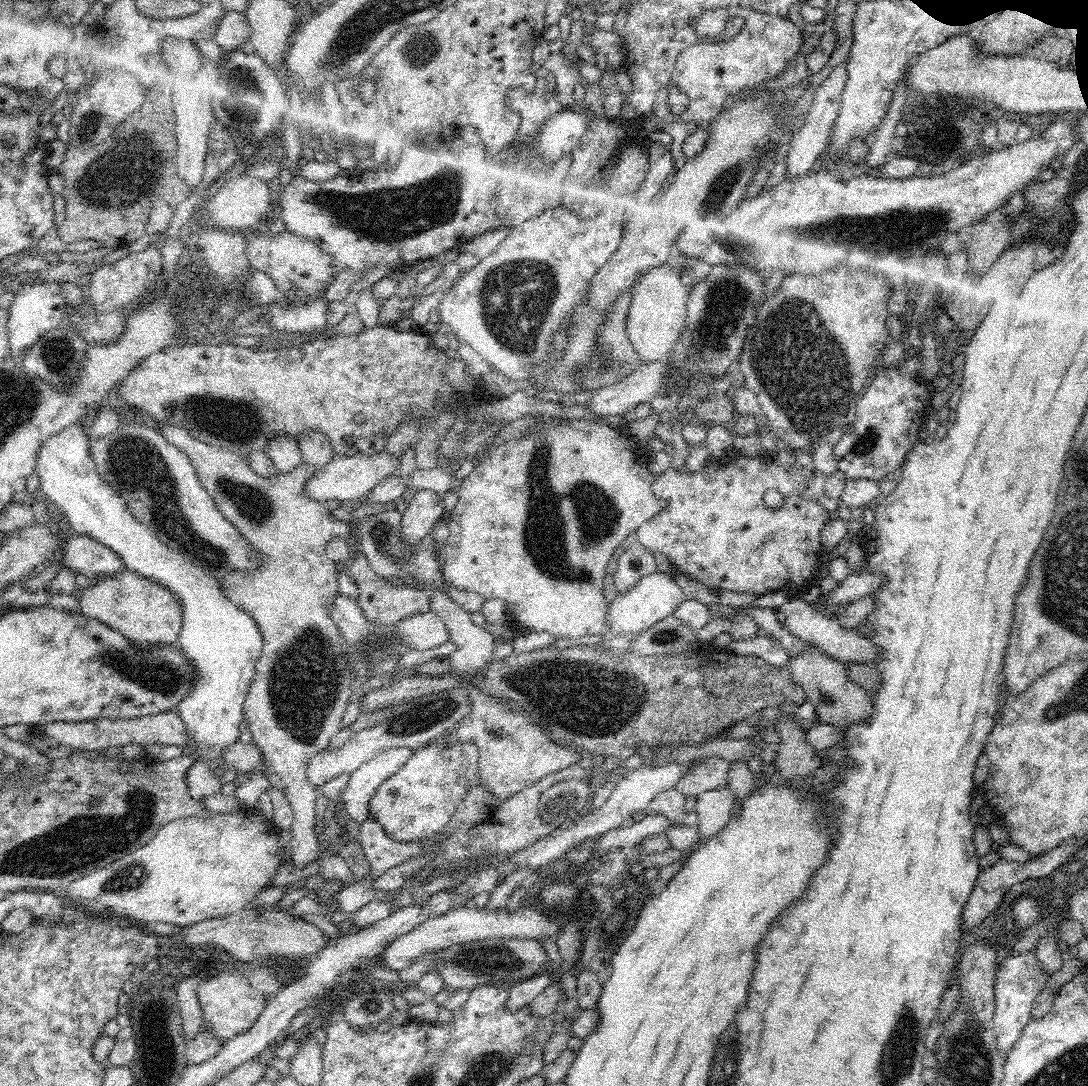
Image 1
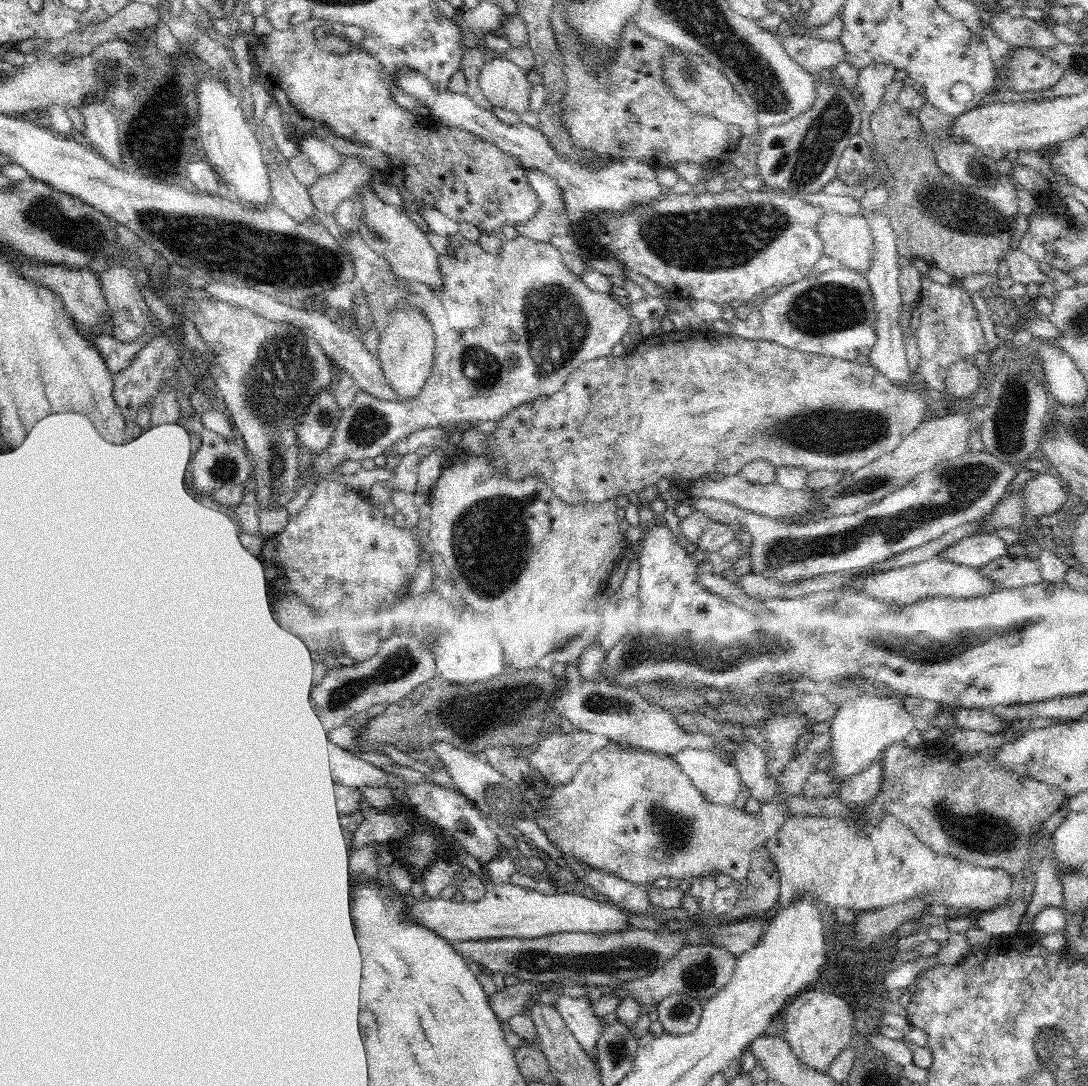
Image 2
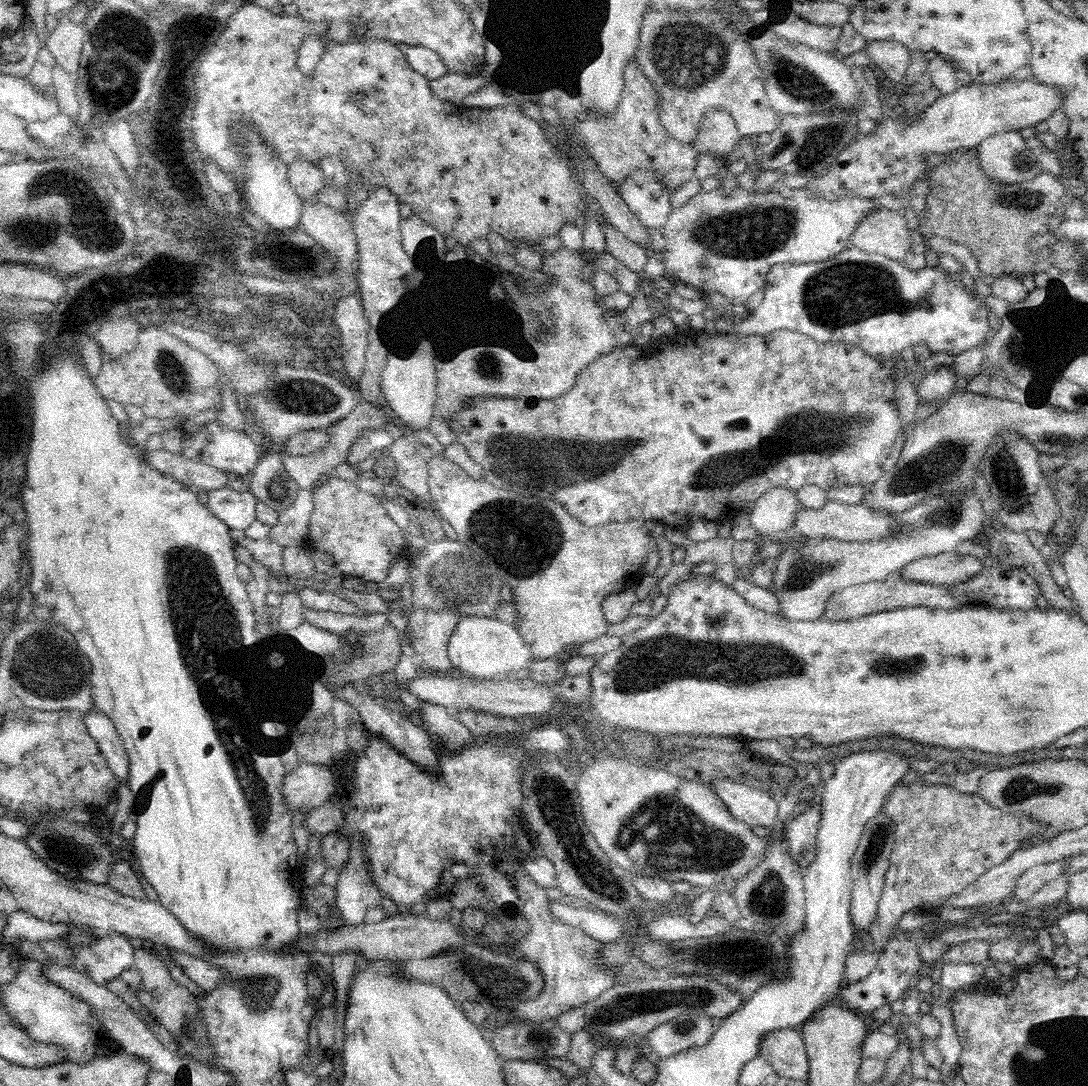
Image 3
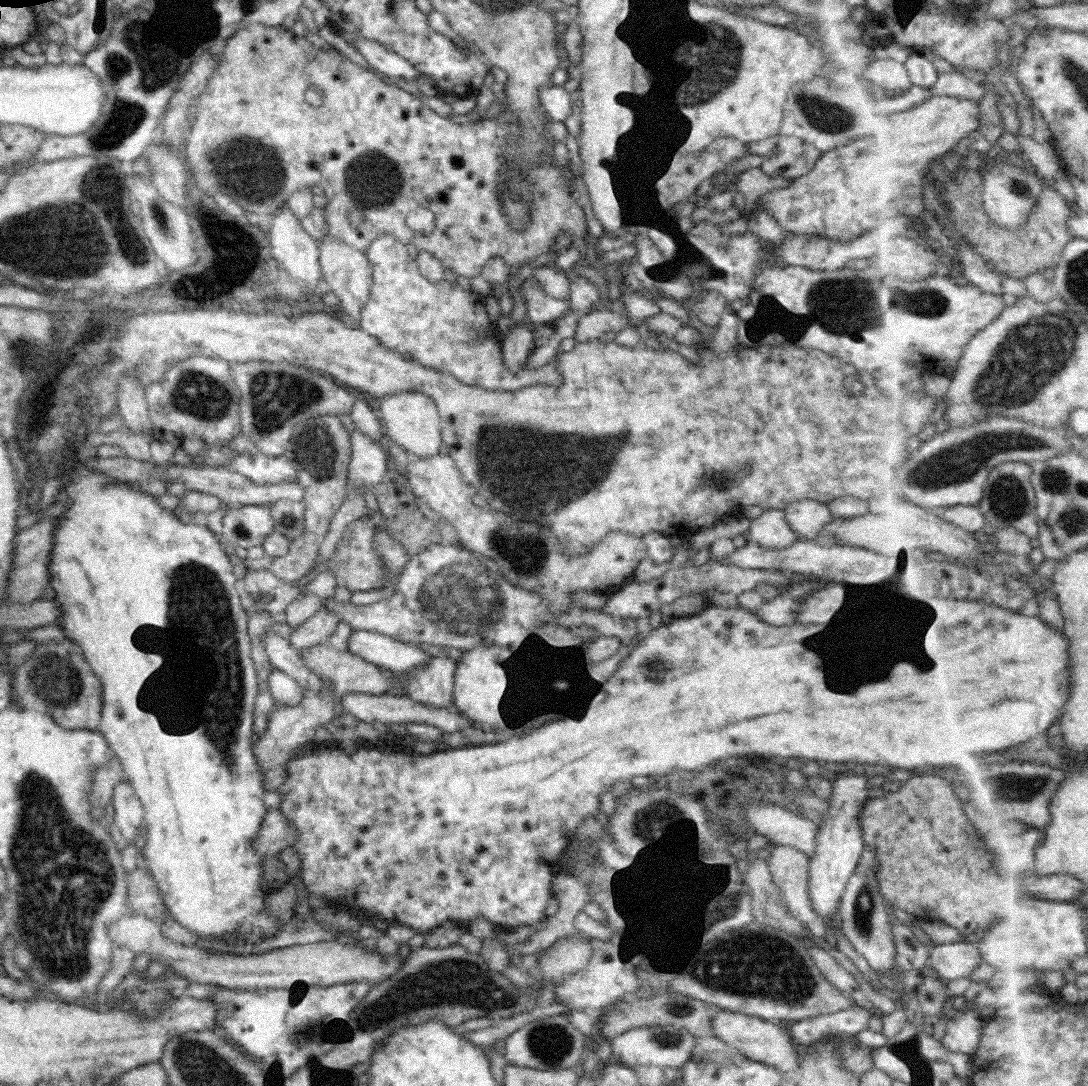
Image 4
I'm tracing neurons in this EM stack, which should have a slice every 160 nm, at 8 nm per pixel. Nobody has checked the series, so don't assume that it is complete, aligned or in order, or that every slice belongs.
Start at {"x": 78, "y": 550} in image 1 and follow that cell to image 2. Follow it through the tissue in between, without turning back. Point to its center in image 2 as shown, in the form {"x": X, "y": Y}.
{"x": 976, "y": 552}

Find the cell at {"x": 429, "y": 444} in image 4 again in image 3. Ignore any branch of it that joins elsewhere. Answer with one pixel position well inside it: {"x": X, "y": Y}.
{"x": 409, "y": 385}

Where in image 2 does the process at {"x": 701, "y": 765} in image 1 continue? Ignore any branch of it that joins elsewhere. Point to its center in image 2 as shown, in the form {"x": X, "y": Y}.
{"x": 341, "y": 800}

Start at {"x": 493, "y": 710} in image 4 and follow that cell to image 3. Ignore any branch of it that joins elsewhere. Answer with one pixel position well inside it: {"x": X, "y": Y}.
{"x": 483, "y": 647}

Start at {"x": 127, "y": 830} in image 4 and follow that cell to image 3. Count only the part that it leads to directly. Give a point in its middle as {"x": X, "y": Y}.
{"x": 100, "y": 727}

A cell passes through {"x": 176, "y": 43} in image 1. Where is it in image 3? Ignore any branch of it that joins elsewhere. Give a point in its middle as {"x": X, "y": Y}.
{"x": 893, "y": 57}

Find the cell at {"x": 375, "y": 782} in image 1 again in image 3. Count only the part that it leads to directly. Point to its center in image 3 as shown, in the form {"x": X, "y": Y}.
{"x": 749, "y": 805}

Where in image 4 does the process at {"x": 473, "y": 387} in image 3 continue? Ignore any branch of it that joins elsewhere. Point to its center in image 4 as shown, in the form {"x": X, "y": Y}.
{"x": 447, "y": 329}

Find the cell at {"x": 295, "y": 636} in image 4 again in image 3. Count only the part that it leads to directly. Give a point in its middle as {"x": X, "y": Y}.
{"x": 314, "y": 600}

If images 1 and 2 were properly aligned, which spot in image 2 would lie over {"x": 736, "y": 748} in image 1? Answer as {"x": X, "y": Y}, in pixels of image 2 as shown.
{"x": 340, "y": 766}

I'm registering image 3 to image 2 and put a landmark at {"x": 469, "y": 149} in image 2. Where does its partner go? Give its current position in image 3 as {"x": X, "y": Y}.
{"x": 491, "y": 138}

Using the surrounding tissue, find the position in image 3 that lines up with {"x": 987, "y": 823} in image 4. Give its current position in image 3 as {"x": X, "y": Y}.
{"x": 992, "y": 819}

